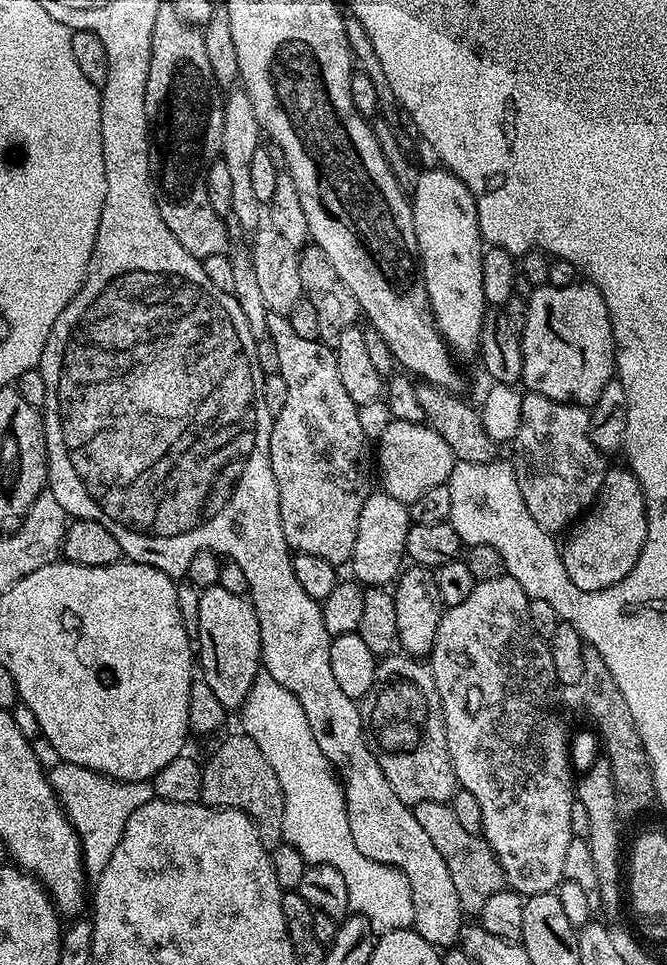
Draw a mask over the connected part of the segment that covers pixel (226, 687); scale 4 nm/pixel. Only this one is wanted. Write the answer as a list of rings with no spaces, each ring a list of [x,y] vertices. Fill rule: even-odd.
[[[220,584],[203,589],[197,596],[200,597],[196,600],[194,648],[198,653],[199,675],[226,710],[239,710],[250,694],[250,686],[254,686],[262,672],[256,611],[247,595],[231,593]]]

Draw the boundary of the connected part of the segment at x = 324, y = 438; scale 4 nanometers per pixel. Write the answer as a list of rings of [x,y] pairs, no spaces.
[[[269,312],[266,326],[268,339],[278,346],[280,376],[286,378],[286,406],[274,417],[270,434],[270,466],[278,482],[284,537],[293,553],[314,554],[331,564],[347,565],[354,554],[354,538],[358,538],[362,502],[374,490],[373,445],[362,434],[354,398],[342,386],[335,351],[321,339],[301,338],[282,314]]]

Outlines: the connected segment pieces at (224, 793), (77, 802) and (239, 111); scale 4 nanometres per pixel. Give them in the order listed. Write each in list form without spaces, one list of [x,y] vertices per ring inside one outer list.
[[[243,734],[228,736],[217,746],[216,753],[208,761],[203,761],[202,767],[199,803],[210,808],[233,808],[245,812],[260,831],[262,846],[271,854],[282,842],[284,795],[282,786],[278,786],[278,774],[274,774],[270,762],[266,762],[266,754],[258,750],[258,742]]]
[[[56,762],[53,768],[49,767],[47,774],[54,794],[80,839],[85,873],[92,878],[100,876],[110,863],[114,850],[118,850],[118,842],[122,842],[130,814],[154,798],[151,783],[147,780],[114,780],[86,766],[63,762]]]
[[[232,90],[224,96],[224,121],[222,122],[222,146],[220,147],[220,156],[226,162],[230,169],[230,191],[234,193],[234,206],[232,207],[231,219],[236,220],[240,228],[245,228],[248,234],[255,233],[256,229],[262,224],[262,202],[254,198],[254,190],[250,182],[250,162],[254,158],[254,150],[262,146],[262,133],[260,123],[254,114],[254,105],[250,103],[250,98],[242,90]]]

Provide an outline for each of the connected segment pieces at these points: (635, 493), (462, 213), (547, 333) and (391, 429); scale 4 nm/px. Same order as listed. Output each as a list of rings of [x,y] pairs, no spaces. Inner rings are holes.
[[[609,467],[598,499],[567,536],[568,541],[562,544],[563,560],[570,582],[574,582],[578,590],[606,590],[632,573],[646,542],[646,502],[631,468]]]
[[[443,166],[435,167],[430,169],[429,172],[424,172],[421,176],[419,173],[415,177],[414,191],[410,196],[414,234],[420,251],[420,273],[424,276],[426,294],[430,298],[432,313],[445,345],[457,357],[475,357],[480,351],[482,318],[486,311],[484,295],[482,294],[482,258],[485,245],[480,239],[478,210],[474,196],[470,194],[467,186],[447,168]]]
[[[577,282],[565,288],[536,286],[531,292],[520,338],[523,387],[563,404],[591,406],[598,394],[602,394],[602,390],[606,390],[608,383],[616,376],[616,339],[602,294],[587,282]]]
[[[393,419],[391,424],[386,426],[382,438],[376,442],[376,470],[381,491],[406,505],[416,501],[423,491],[445,483],[451,476],[452,467],[455,463],[456,459],[449,446],[446,445],[445,439],[423,423],[410,423]]]

